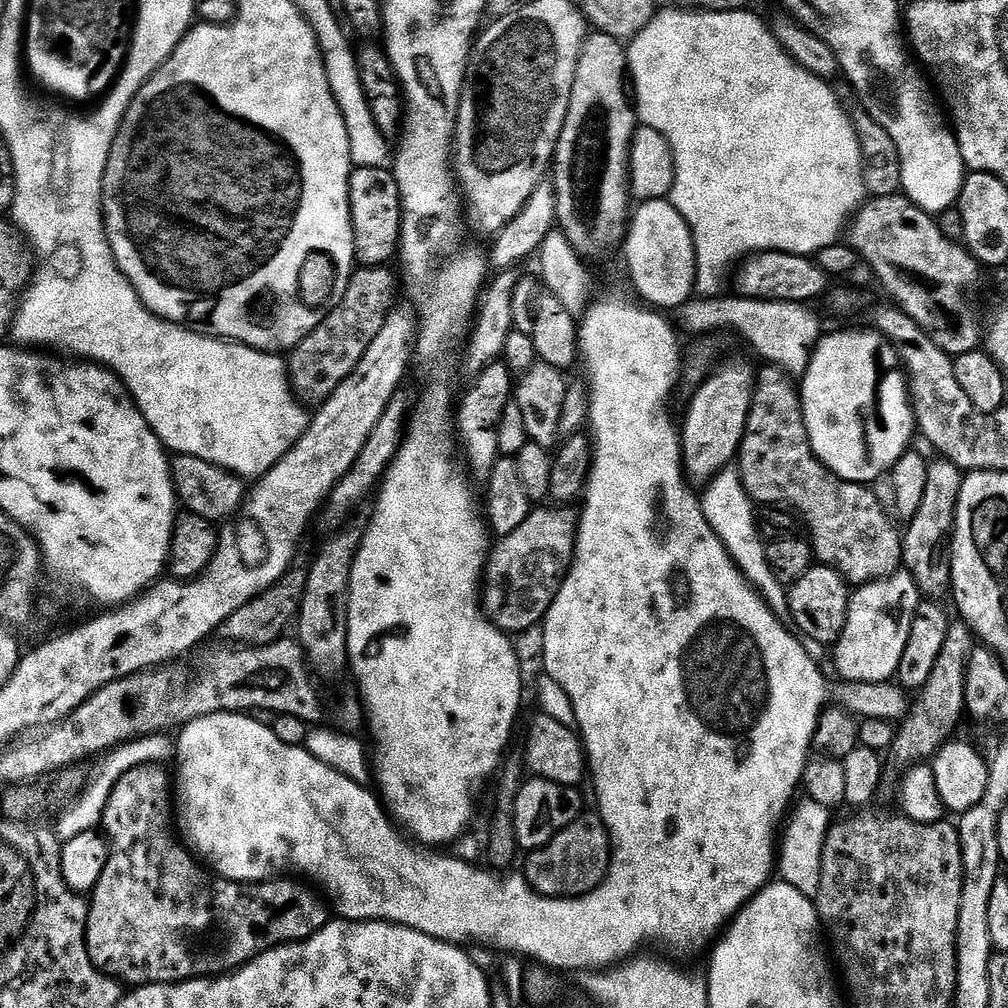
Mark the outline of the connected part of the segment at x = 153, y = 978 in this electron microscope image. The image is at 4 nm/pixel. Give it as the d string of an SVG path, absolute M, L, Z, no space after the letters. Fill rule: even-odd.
M143 764L118 778L106 802L102 828L110 851L106 870L102 870L102 878L98 878L90 893L86 942L96 969L125 985L160 984L160 970L176 972L174 976L180 981L231 974L258 956L258 950L268 952L274 948L274 942L290 944L290 938L295 938L296 941L309 940L330 919L325 901L311 887L303 888L292 880L284 880L285 878L263 882L221 878L216 890L212 892L213 873L198 863L197 857L181 843L174 831L174 788L169 773L159 764ZM160 866L166 872L174 872L170 876L174 878L174 882L164 890L162 896L162 908L168 908L168 914L160 914ZM212 910L216 912L218 920L230 920L230 924L222 926L222 930L216 932L202 930L208 926Z

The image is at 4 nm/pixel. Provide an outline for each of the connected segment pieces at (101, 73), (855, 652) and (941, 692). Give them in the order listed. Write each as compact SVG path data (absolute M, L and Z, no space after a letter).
M30 39L30 50L26 53L26 68L32 71L32 76L45 88L48 92L53 92L56 96L65 96L68 100L92 100L103 97L107 93L108 89L112 87L117 76L120 75L121 70L124 68L124 62L128 59L129 44L80 44L80 40L72 40L74 46L76 46L76 54L80 58L84 58L84 62L88 64L76 64L74 66L74 72L70 70L68 62L62 62L56 54L48 52L46 48L50 48L50 42L48 44L32 44Z
M897 570L881 580L871 580L869 584L859 585L851 593L848 601L848 617L840 640L834 645L836 652L836 672L841 681L858 682L891 681L902 662L902 650L906 650L906 638L910 638L910 626L918 606L922 602L920 588L907 570Z
M956 618L949 623L946 630L942 650L938 654L938 662L934 662L934 670L930 670L930 678L926 678L924 687L919 689L917 698L910 711L896 728L894 753L900 760L907 762L928 762L936 753L953 739L952 731L965 715L964 695L966 694L966 670L968 659L974 647L972 629L963 620Z

